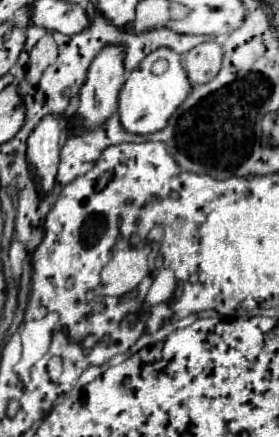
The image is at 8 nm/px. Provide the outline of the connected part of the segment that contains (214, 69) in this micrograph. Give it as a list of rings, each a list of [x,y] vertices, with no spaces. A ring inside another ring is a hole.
[[[213,40],[203,42],[193,50],[189,50],[187,54],[183,54],[183,66],[193,84],[211,82],[221,70],[221,60],[223,60],[223,48]]]

